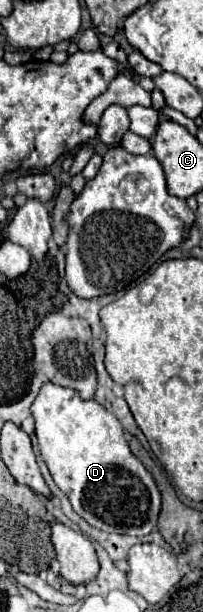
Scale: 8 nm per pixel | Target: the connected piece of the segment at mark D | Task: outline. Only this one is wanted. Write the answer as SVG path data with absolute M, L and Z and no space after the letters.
M54 383L40 387L30 411L36 421L40 455L80 517L102 531L134 537L148 535L156 527L160 493L152 475L132 455L122 425L110 411L94 399L82 399L78 391Z

